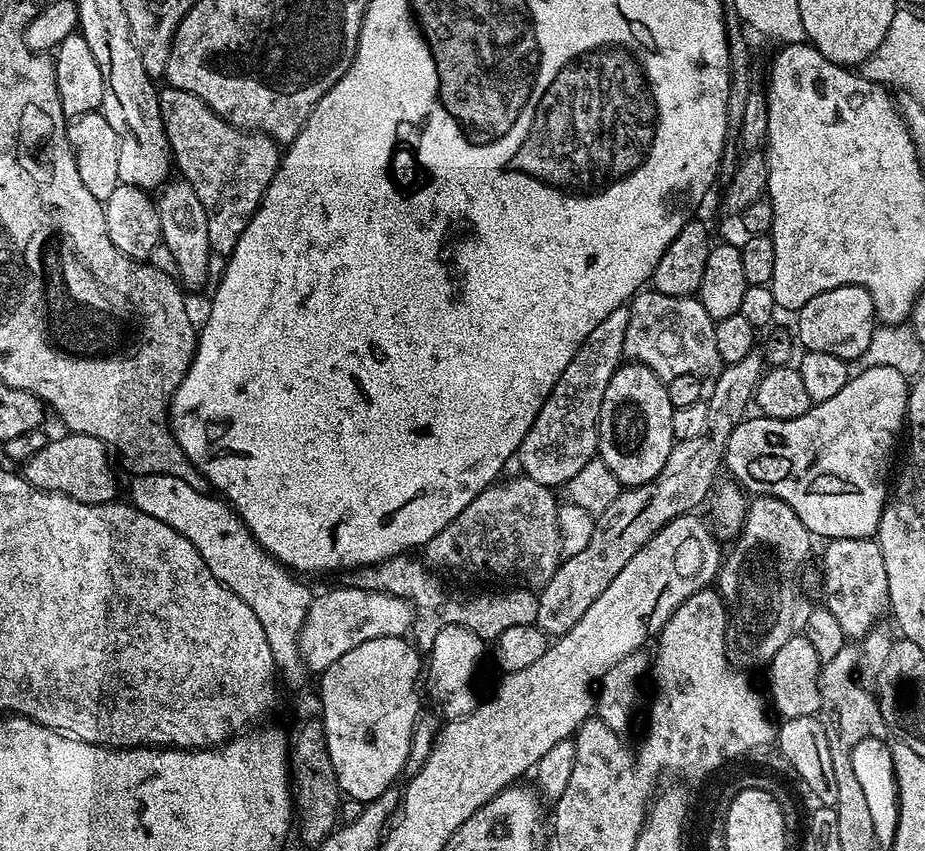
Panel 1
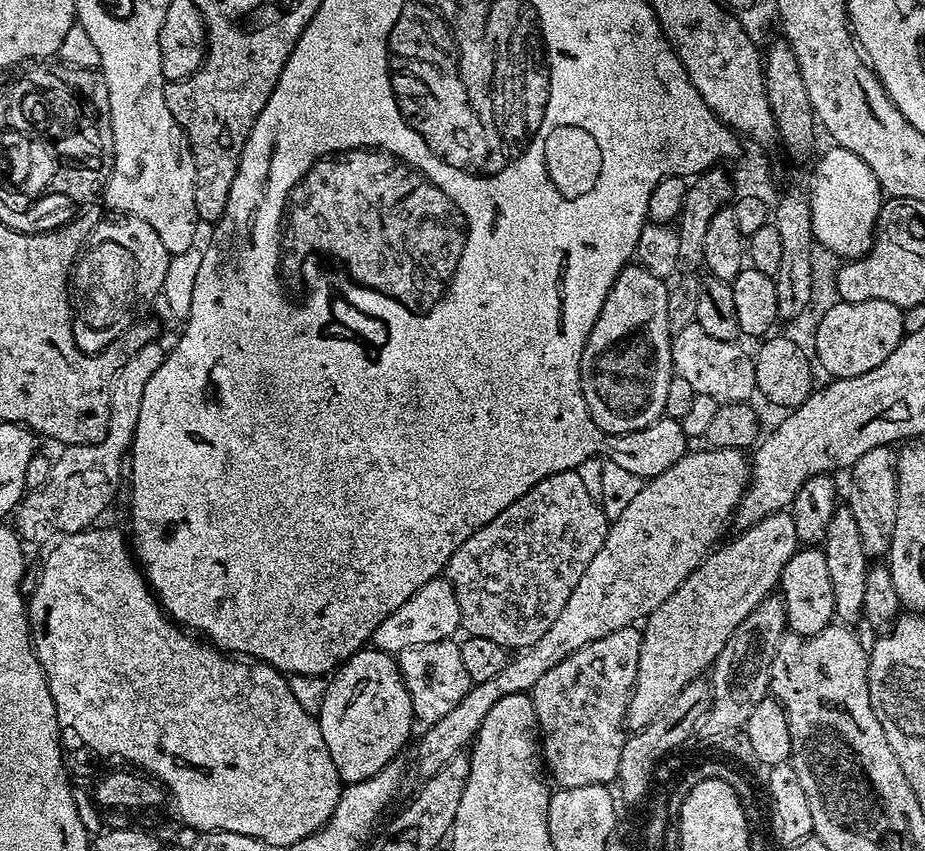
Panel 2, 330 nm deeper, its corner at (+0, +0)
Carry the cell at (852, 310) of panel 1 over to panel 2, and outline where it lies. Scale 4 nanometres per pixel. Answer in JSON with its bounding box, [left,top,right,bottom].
[815,300,904,380]

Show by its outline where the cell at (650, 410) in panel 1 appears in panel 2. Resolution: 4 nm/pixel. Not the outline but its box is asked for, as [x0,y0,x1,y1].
[580,263,674,436]

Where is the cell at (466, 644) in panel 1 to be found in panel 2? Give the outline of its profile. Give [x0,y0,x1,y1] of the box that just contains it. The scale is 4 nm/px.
[398,639,473,726]

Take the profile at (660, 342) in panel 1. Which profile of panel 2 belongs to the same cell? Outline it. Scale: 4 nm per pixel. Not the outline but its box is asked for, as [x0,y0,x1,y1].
[672,323,756,404]

